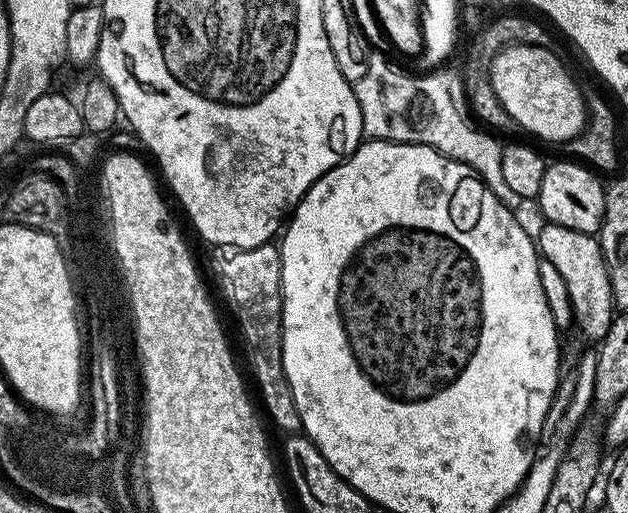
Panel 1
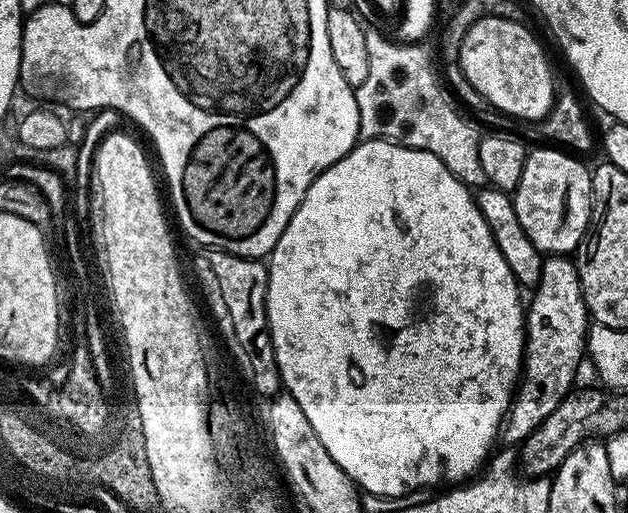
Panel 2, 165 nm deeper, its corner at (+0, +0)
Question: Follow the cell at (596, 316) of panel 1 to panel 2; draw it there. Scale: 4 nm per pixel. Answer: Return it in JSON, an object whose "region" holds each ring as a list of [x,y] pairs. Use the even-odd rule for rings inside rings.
{"region":[[[564,254],[549,255],[531,296],[532,301],[526,304],[522,375],[502,425],[502,440],[508,446],[523,444],[531,432],[538,430],[538,426],[558,410],[560,403],[573,391],[580,359],[585,359],[588,347],[590,317],[575,259]]]}

